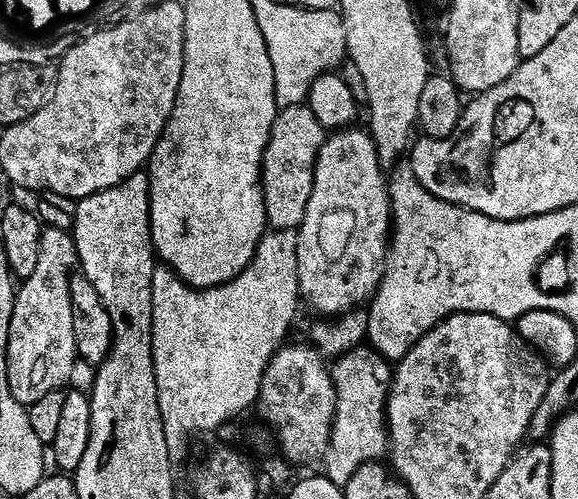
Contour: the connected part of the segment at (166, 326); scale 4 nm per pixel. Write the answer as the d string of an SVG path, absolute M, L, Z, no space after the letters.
M272 230L265 234L264 239L258 244L256 255L246 269L234 280L230 280L221 286L215 286L209 290L193 290L167 266L157 265L152 277L152 351L154 352L154 376L158 384L158 408L162 412L164 431L166 432L166 448L173 460L180 460L188 454L192 446L192 438L199 434L215 435L220 425L239 419L243 410L248 410L257 405L260 396L260 384L264 378L264 372L270 360L285 345L288 329L296 318L296 309L302 306L300 297L300 285L298 284L298 233L295 230Z

